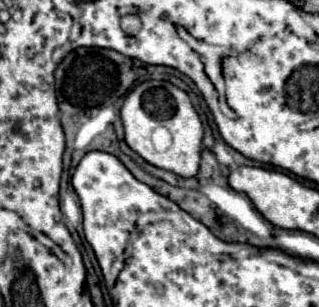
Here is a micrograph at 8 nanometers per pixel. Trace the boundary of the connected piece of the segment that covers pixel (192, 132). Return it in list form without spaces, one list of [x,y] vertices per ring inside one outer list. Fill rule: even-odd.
[[[143,81],[133,87],[121,107],[127,145],[147,163],[171,171],[179,177],[193,177],[199,171],[203,125],[191,105],[189,95],[169,81]]]

